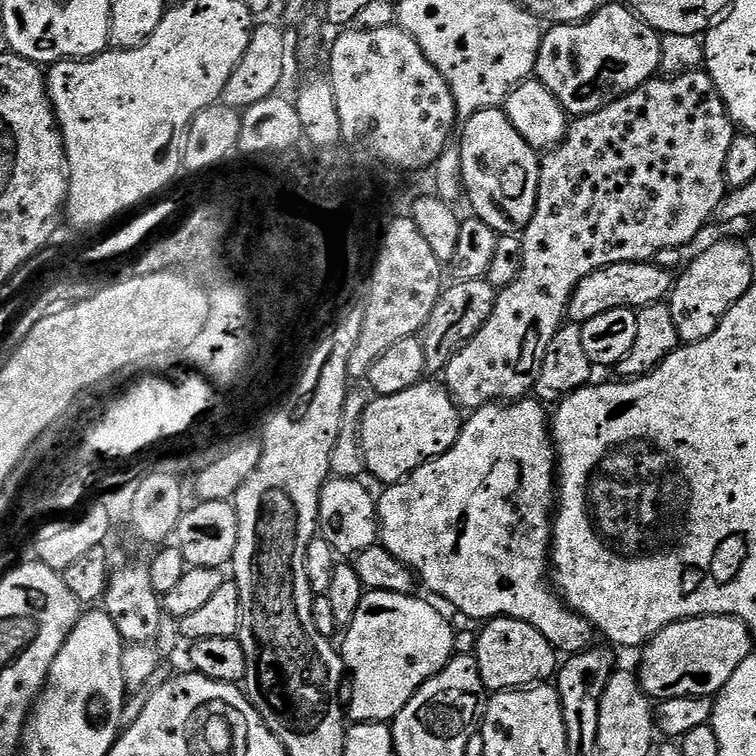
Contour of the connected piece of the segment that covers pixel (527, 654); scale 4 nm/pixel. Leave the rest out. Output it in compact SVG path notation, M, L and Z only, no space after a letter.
M498 616L489 620L479 629L476 638L475 658L478 662L478 674L482 674L482 682L489 693L511 692L518 688L530 688L537 684L551 681L558 671L557 649L534 626L530 626L521 620L515 620L509 616Z

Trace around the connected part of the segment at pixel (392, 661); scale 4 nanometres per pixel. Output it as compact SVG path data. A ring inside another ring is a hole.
M365 591L358 614L354 614L347 624L342 659L350 673L350 680L352 676L352 697L349 700L347 697L346 712L355 723L383 724L395 720L420 687L434 678L434 674L442 671L452 659L453 626L448 625L447 618L434 605L418 597L416 594L403 596L393 592Z

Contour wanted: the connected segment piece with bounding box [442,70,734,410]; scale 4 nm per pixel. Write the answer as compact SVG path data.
M704 70L669 75L667 78L653 78L646 81L642 86L638 86L632 92L625 92L624 95L616 97L615 100L608 101L598 110L594 110L585 116L575 117L569 123L563 140L543 153L540 162L536 209L530 218L530 222L525 226L520 241L522 266L518 278L514 278L514 282L510 282L510 286L497 291L494 310L490 314L486 326L482 326L482 330L478 330L478 334L474 334L474 338L467 340L453 354L450 362L443 370L442 383L448 389L449 394L452 395L452 401L461 409L475 410L497 402L515 402L525 399L535 389L542 354L546 354L546 346L550 346L554 334L558 334L558 330L565 323L568 315L568 303L582 278L586 278L590 274L594 274L594 270L606 266L652 262L655 261L656 256L663 248L683 249L684 244L690 243L707 226L708 219L711 221L715 217L718 206L726 195L724 166L726 164L726 154L730 154L730 142L733 135L734 125L732 119L728 117L728 108L722 102L714 82L708 77L707 71Z

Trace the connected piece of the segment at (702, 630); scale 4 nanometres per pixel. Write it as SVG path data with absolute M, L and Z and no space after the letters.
M695 616L689 620L680 620L676 624L666 626L653 640L643 645L640 656L640 670L638 677L641 690L653 701L682 698L683 696L711 696L715 697L730 682L730 674L746 662L748 656L753 655L754 638L750 630L737 616Z

